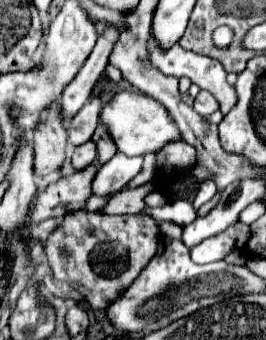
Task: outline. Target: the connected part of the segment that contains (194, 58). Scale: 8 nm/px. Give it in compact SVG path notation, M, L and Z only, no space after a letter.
M154 39L148 41L148 59L150 59L152 67L156 67L158 71L162 71L164 75L178 77L178 79L180 79L180 77L188 77L188 79L190 79L194 85L198 85L200 89L210 91L210 93L216 97L216 101L220 103L220 111L222 111L222 113L228 113L228 111L234 107L234 103L236 103L236 91L234 91L234 87L228 85L228 81L226 81L226 71L222 69L222 65L220 65L216 59L210 59L210 57L204 57L204 55L196 55L196 53L192 53L192 51L186 51L186 49L182 49L178 43L176 43L172 49L164 51L162 47L156 47L156 41L154 41Z

